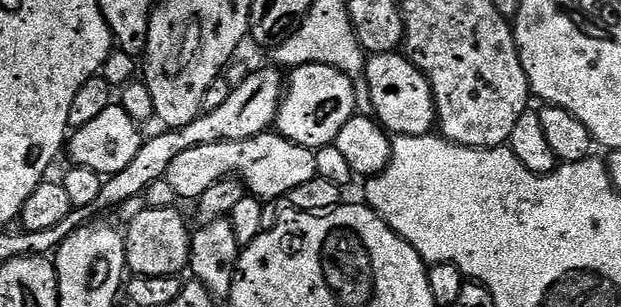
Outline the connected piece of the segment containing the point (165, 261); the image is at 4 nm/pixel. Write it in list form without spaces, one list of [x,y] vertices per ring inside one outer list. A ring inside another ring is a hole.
[[[178,207],[149,208],[141,210],[125,228],[127,242],[127,272],[136,276],[165,278],[179,276],[188,271],[191,263],[192,229],[187,229],[187,220],[178,212]]]

